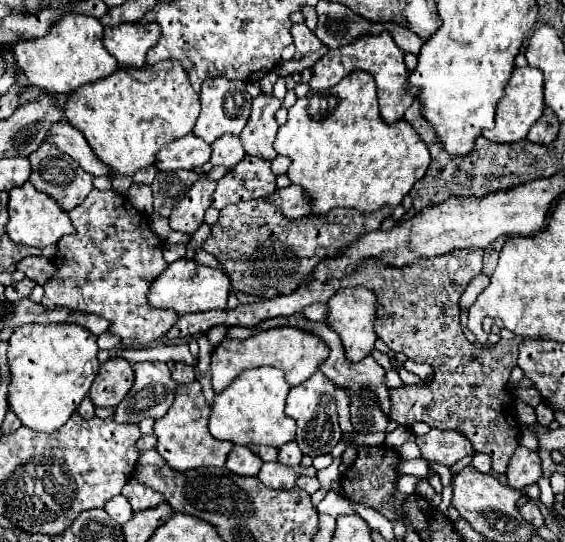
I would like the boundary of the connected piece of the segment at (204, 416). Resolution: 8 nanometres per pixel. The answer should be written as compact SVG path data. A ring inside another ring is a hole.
M198 381L180 385L176 391L176 399L174 399L172 407L168 409L168 413L154 423L154 433L158 435L156 451L166 459L168 467L172 467L174 471L180 471L180 473L198 469L198 467L210 467L210 465L224 467L226 457L234 445L226 443L226 441L218 441L210 435L208 417L210 417L210 407L204 401L202 385Z

